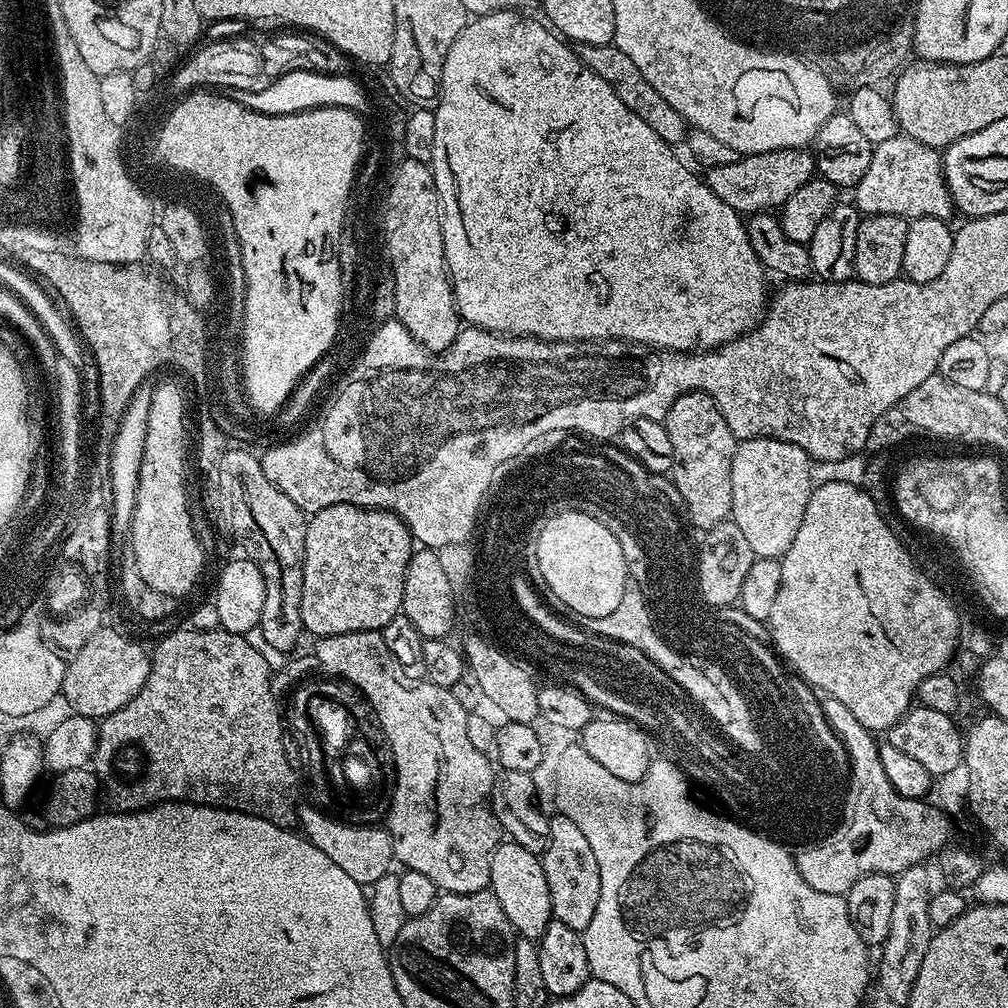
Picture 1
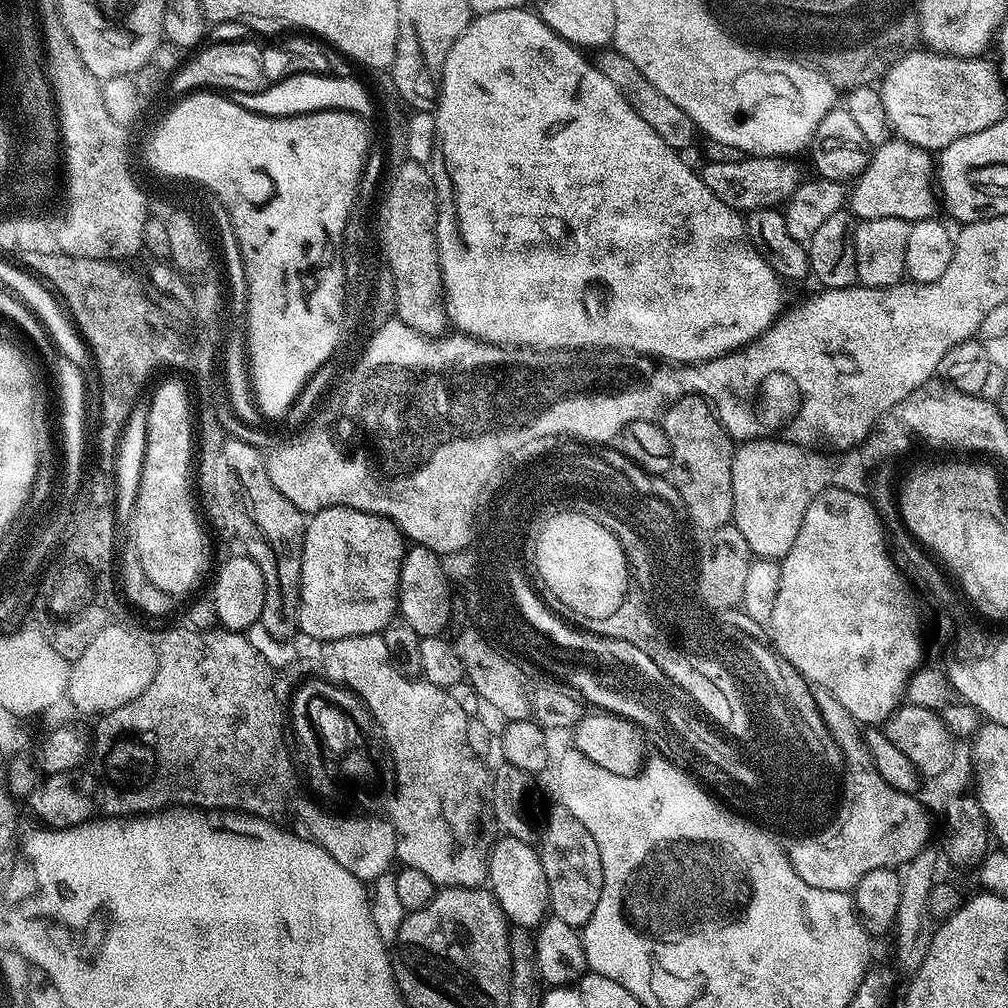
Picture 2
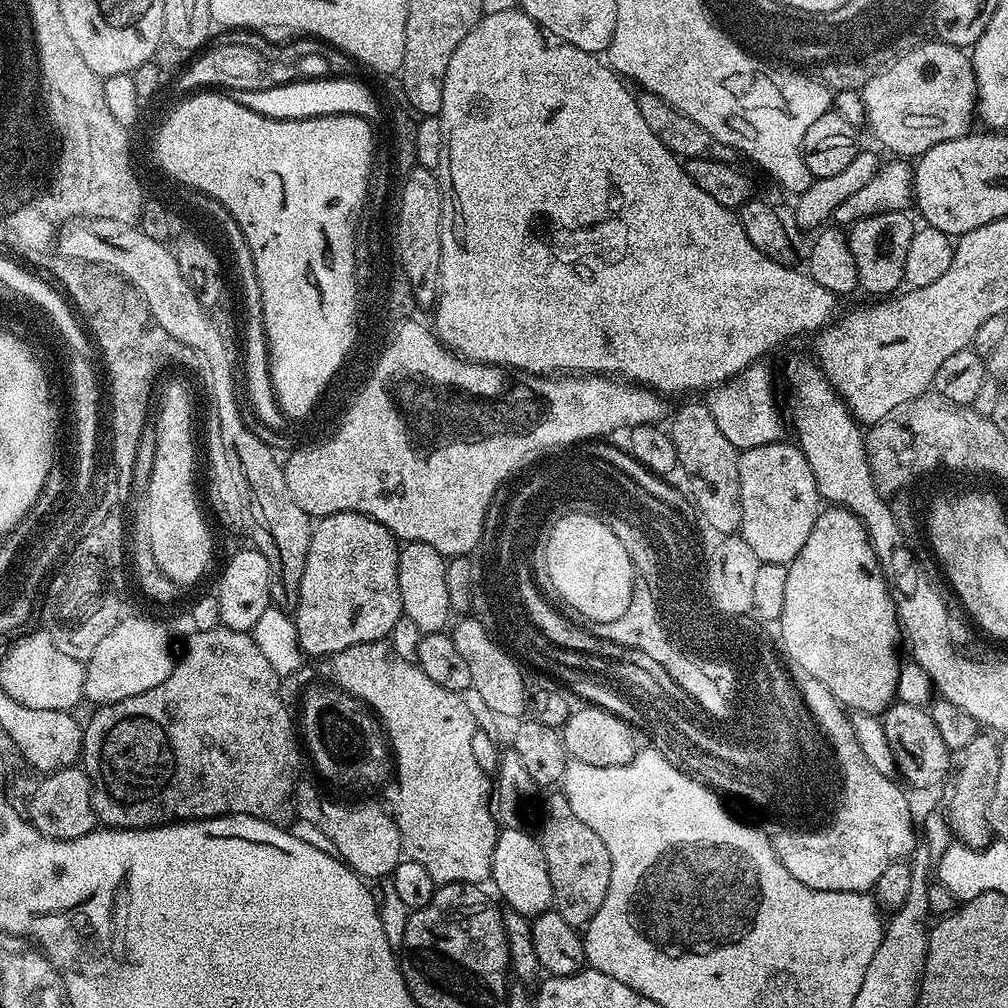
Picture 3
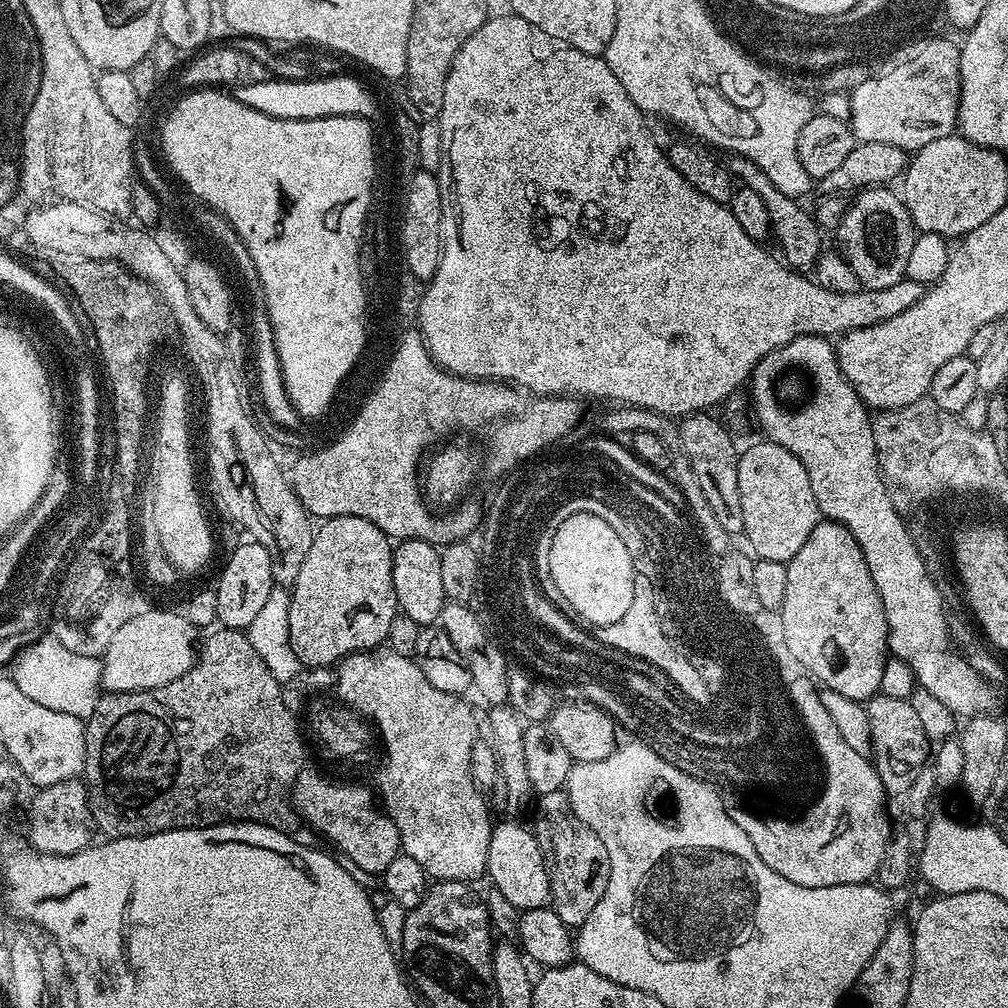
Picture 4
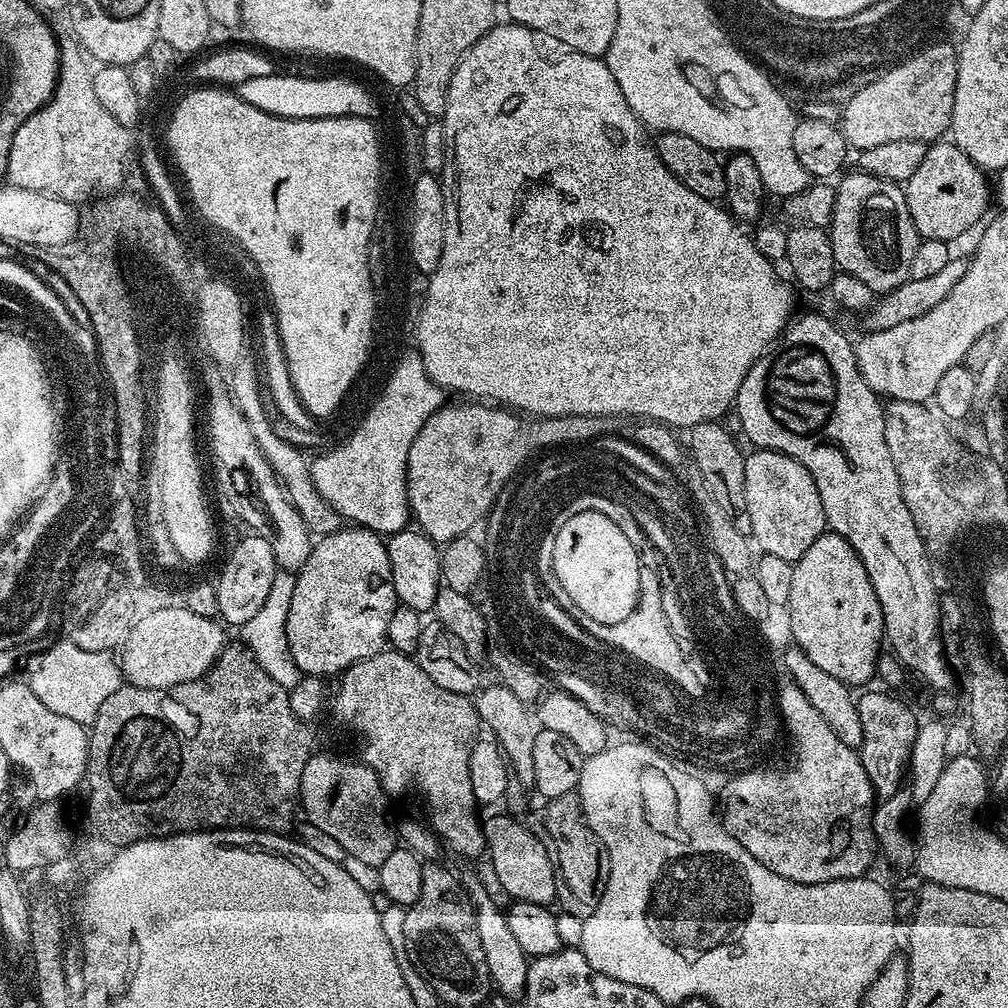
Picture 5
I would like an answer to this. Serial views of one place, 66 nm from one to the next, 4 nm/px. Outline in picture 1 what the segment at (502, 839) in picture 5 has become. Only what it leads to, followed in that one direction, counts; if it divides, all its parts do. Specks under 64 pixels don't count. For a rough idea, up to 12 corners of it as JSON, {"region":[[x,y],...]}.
{"region":[[501,842],[490,891],[521,937],[553,921],[543,859]]}

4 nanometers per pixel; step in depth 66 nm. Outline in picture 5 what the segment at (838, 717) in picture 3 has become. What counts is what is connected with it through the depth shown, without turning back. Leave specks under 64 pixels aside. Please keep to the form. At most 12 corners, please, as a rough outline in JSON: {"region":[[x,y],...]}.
{"region":[[791,682],[775,689],[796,764],[724,784],[722,823],[799,884],[865,875],[874,793]]}

